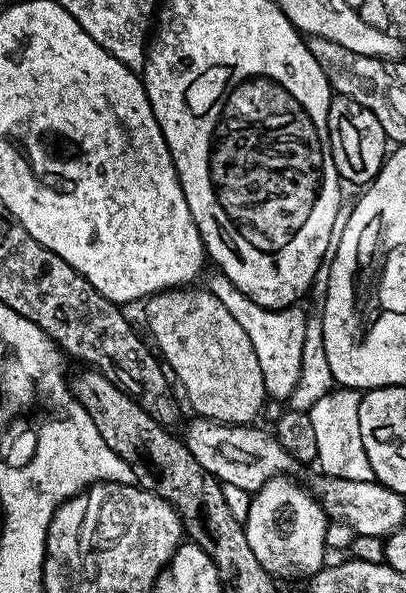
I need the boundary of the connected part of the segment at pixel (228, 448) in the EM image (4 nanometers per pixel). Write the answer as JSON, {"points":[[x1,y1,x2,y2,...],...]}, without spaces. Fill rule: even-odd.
{"points":[[192,417,187,431,181,437,186,442,189,452,193,452,193,460,205,468,213,477,218,478,224,487,235,490,254,492,266,482,280,476,294,473,297,468,295,458,289,456,275,438,274,433,258,430,258,425,230,426,224,422,210,422,208,418]]}

